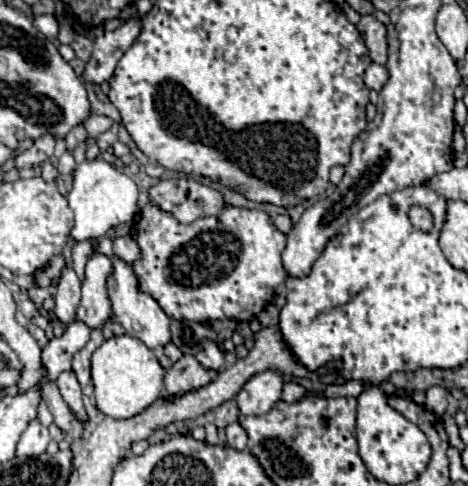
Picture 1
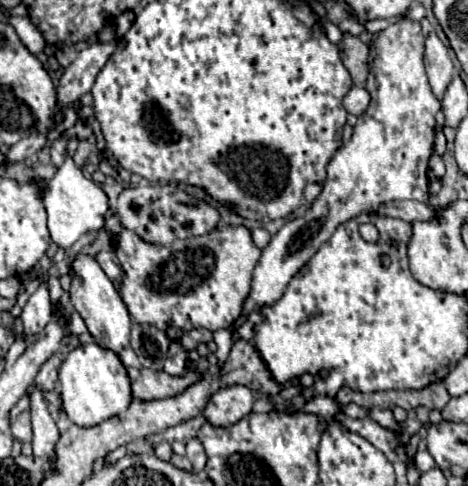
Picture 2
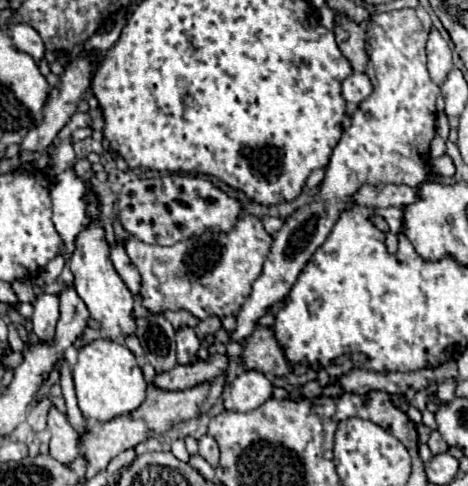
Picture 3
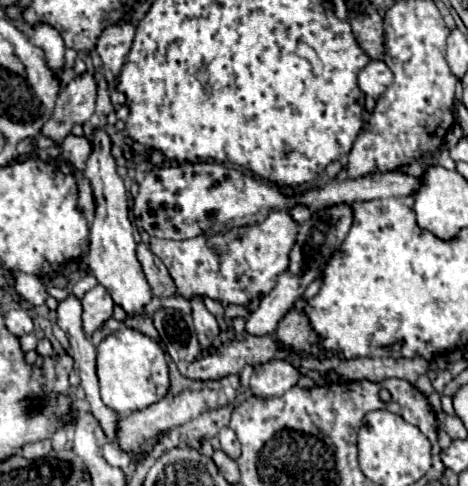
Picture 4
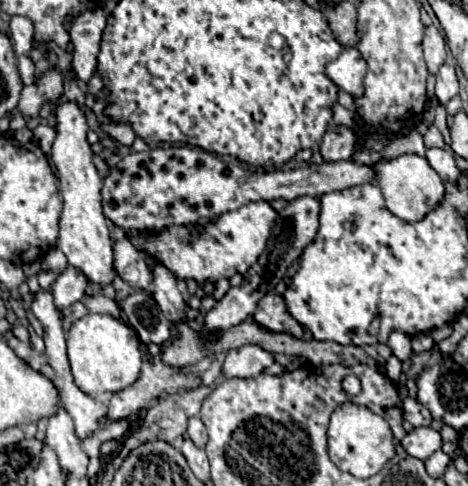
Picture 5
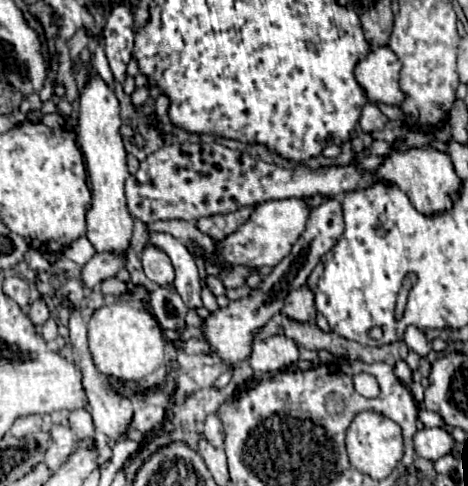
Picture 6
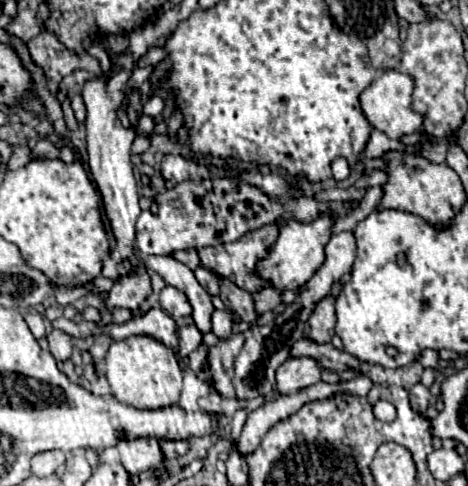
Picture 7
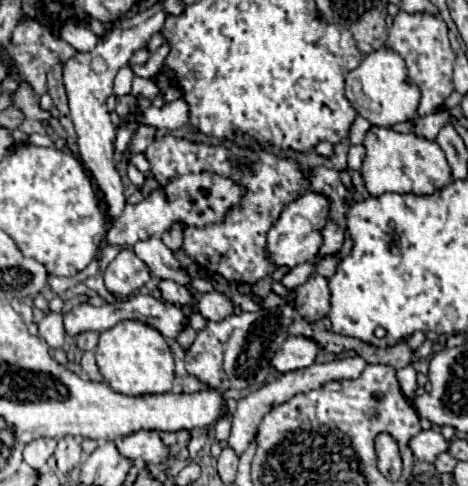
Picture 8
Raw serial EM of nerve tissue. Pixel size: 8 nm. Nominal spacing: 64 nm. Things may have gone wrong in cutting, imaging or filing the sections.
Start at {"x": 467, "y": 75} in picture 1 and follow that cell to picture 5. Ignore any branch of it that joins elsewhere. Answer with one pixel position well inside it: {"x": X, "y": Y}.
{"x": 447, "y": 83}

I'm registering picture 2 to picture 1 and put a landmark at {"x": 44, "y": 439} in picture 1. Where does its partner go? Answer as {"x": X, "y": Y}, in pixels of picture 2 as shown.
{"x": 6, "y": 445}

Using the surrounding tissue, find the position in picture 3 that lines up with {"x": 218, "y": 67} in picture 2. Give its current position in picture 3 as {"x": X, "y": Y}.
{"x": 217, "y": 60}

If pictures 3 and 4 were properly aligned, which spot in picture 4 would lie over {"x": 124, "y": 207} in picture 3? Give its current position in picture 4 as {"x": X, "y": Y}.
{"x": 144, "y": 199}

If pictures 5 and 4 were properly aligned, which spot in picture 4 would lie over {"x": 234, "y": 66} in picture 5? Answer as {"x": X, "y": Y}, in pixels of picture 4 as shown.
{"x": 261, "y": 79}

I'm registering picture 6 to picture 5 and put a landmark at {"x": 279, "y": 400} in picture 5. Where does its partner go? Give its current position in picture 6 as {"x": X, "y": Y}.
{"x": 298, "y": 398}

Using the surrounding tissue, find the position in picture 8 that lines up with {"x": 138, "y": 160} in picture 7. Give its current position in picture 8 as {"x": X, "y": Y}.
{"x": 126, "y": 149}

